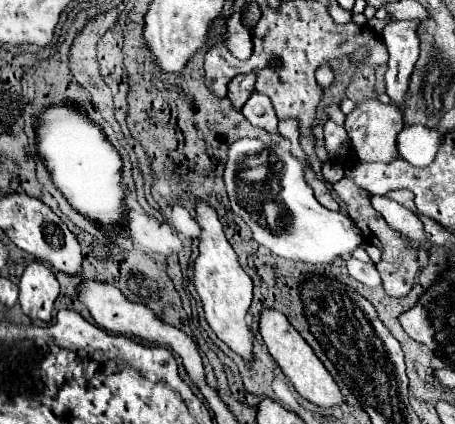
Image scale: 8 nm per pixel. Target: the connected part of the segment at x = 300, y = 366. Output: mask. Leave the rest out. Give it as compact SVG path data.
M262 310L260 312L260 334L262 340L270 352L270 356L278 362L280 370L284 372L284 376L294 384L296 392L310 400L316 406L322 408L330 408L330 406L338 406L344 402L344 396L340 394L338 384L334 382L334 378L330 376L330 372L324 368L324 364L316 358L316 354L312 352L312 348L306 344L306 340L292 328L292 324L288 322L288 318L278 312L278 310Z

